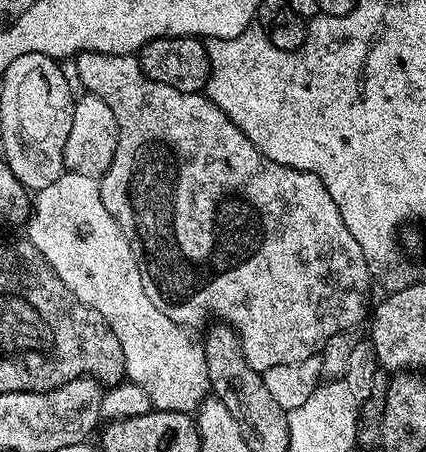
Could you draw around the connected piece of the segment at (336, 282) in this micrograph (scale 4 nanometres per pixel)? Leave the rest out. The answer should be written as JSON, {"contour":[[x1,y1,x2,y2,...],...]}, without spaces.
{"contour":[[78,53,74,64,85,90,102,99,114,111,119,129,117,150,114,151,108,170,99,178,102,203,106,203,106,211,110,211,118,227,122,227,134,251,134,259,142,275,142,287,146,287,146,295,150,295,150,299,158,306,158,311,170,315,174,323,185,327,203,326,209,319,219,319,223,324,229,325,240,336,246,363,250,363,250,367,254,367,261,375,270,367,278,367,281,363,302,363,302,359,317,356,330,335,343,329,355,329,361,324,359,321,363,317,365,320,369,316,368,288,374,282,374,277,368,268,368,260,366,255,362,255,362,247,358,247,358,239,354,239,346,223,342,223,342,215,338,215,338,203,330,199,330,191,326,191,318,175,274,163,274,159,254,147,248,136,203,92,174,91,174,87,166,87,166,83,154,83,154,79,150,79,142,71,139,56,131,53]]}

